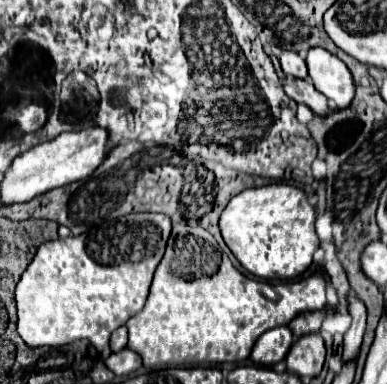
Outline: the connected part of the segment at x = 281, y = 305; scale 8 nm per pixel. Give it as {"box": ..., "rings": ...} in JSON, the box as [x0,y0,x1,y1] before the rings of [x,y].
{"box":[128,220,326,368],"rings":[[[180,220],[174,222],[166,254],[156,268],[150,296],[146,306],[132,316],[128,326],[128,348],[142,356],[143,366],[150,368],[159,364],[192,364],[192,362],[236,362],[250,356],[254,342],[276,326],[288,324],[298,312],[322,310],[326,306],[326,274],[324,264],[318,264],[318,270],[308,278],[296,282],[268,284],[252,280],[238,272],[230,258],[220,250],[216,238],[198,226],[196,222]]]}

